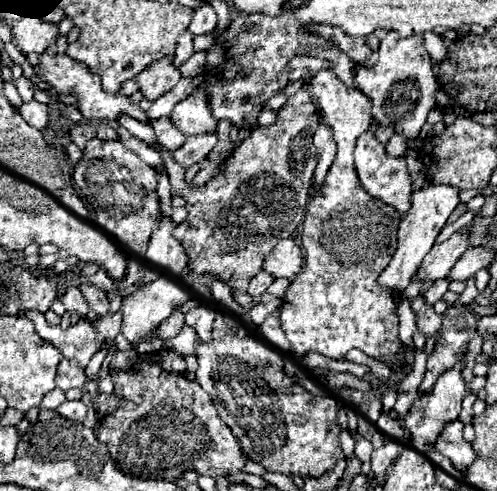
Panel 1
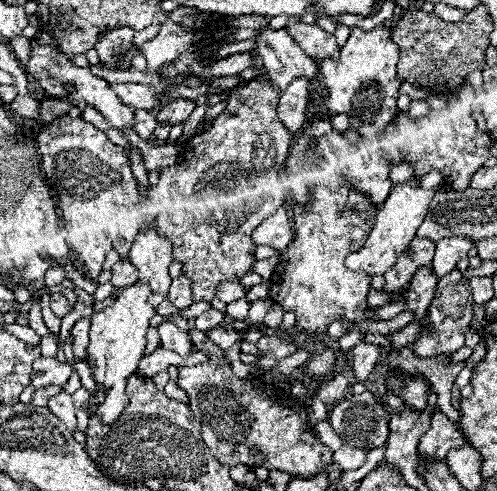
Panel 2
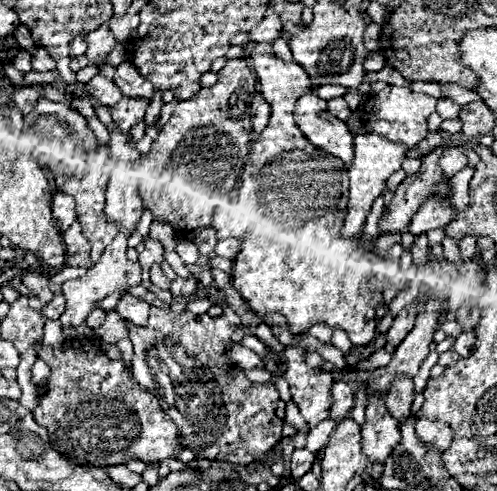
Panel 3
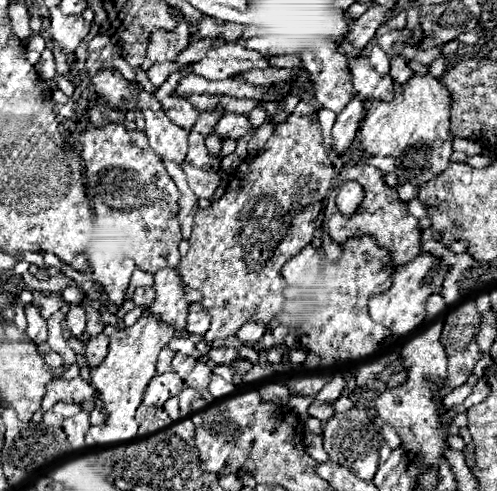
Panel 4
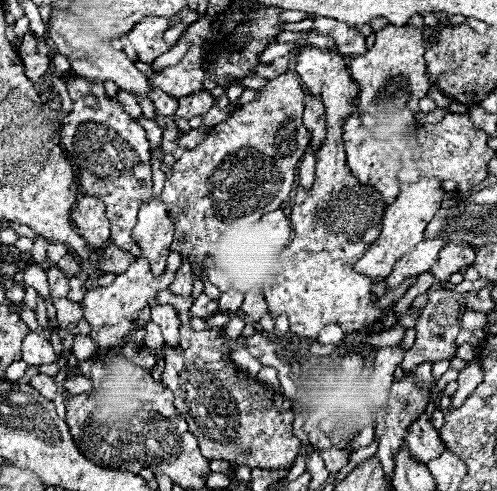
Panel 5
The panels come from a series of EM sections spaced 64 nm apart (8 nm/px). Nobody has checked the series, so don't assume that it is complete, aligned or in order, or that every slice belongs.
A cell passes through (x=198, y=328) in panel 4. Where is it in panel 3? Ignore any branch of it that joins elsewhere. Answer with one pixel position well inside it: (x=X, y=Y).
(x=157, y=276)

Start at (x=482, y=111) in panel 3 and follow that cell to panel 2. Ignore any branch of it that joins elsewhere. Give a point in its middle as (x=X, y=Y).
(x=494, y=112)

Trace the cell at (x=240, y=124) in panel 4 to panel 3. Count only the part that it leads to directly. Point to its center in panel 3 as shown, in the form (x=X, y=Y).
(x=127, y=112)

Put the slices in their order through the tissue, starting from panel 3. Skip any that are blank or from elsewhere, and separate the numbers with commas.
3, 1, 5, 2, 4

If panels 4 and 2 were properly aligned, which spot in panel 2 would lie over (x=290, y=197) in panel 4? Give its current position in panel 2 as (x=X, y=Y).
(x=246, y=166)

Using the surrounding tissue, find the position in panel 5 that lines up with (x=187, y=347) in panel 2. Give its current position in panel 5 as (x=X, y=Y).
(x=178, y=336)

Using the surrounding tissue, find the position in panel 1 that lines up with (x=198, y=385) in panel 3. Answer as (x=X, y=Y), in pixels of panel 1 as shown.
(x=259, y=397)

